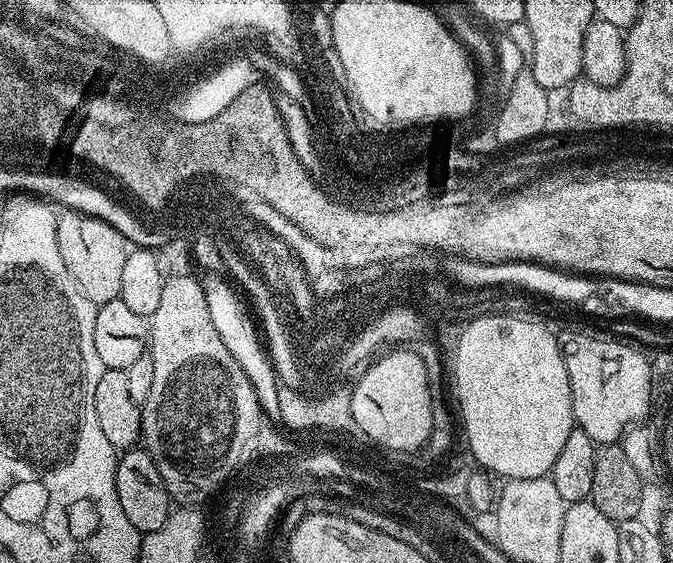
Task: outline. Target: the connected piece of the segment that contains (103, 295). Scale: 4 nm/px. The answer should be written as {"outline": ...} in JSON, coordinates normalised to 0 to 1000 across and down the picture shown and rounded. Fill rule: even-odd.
{"outline":[[[95,373],[83,385],[83,421],[86,451],[92,451],[92,465],[98,480],[104,480],[110,501],[116,501],[128,529],[134,529],[147,544],[177,528],[181,478],[187,472],[187,458],[193,446],[193,435],[186,419],[178,416],[169,401],[146,387],[120,377]]]}

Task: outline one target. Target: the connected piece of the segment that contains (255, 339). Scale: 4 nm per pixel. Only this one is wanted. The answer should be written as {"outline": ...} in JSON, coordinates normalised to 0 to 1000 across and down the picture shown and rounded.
{"outline":[[[309,483],[299,496],[302,519],[306,522],[308,544],[312,552],[312,565],[316,567],[318,579],[322,581],[324,593],[330,599],[330,607],[342,622],[342,629],[348,631],[354,647],[360,650],[361,661],[371,671],[371,679],[379,689],[379,700],[385,707],[388,734],[397,748],[400,744],[407,751],[407,757],[418,755],[419,734],[416,734],[412,671],[404,638],[391,611],[379,567],[367,551],[364,538],[363,544],[360,540],[361,531],[352,522],[346,506],[336,494],[334,499],[330,490],[324,483]]]}

